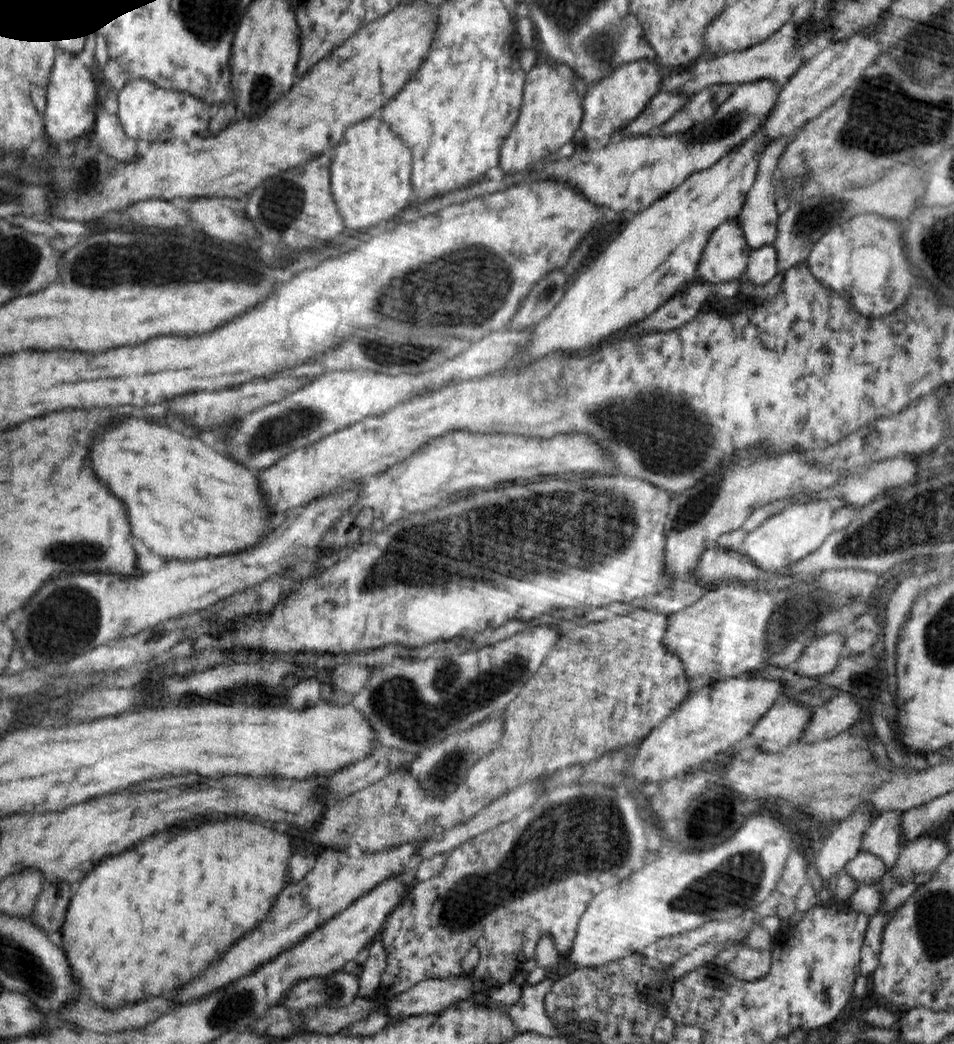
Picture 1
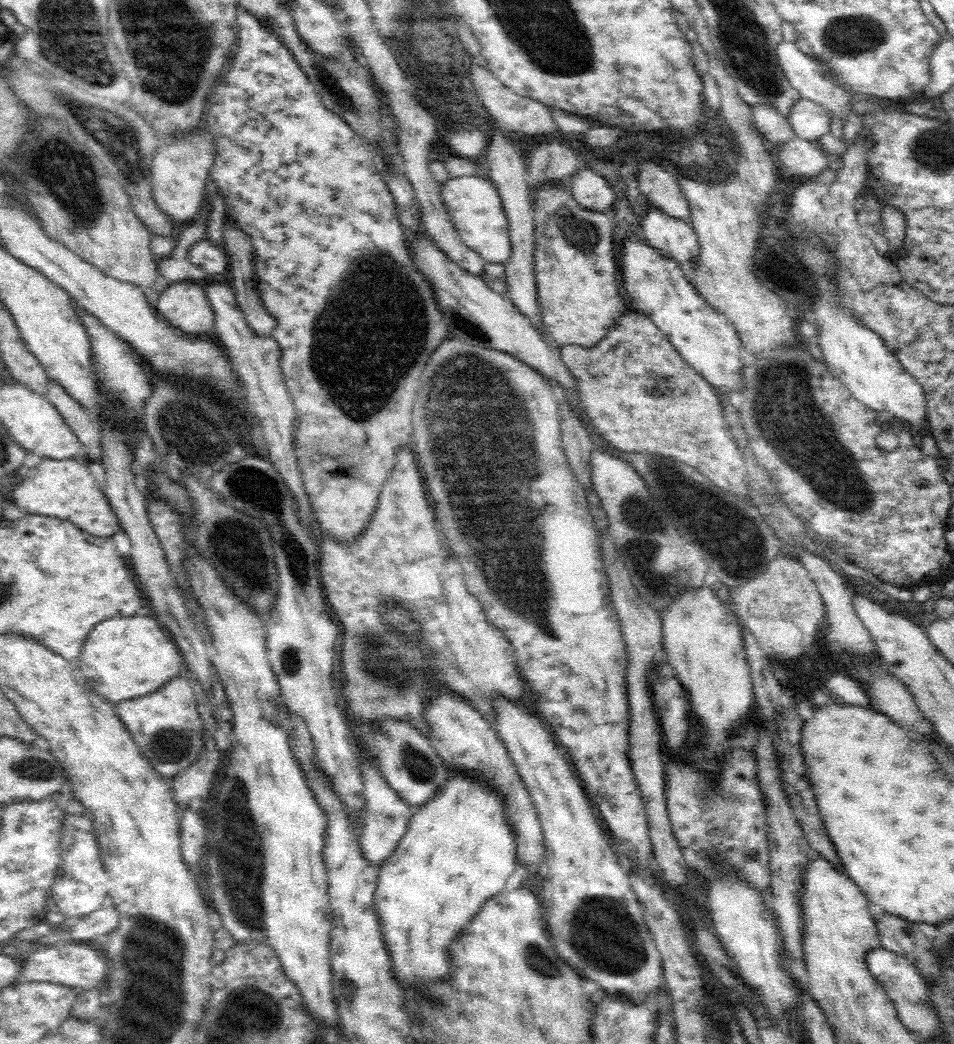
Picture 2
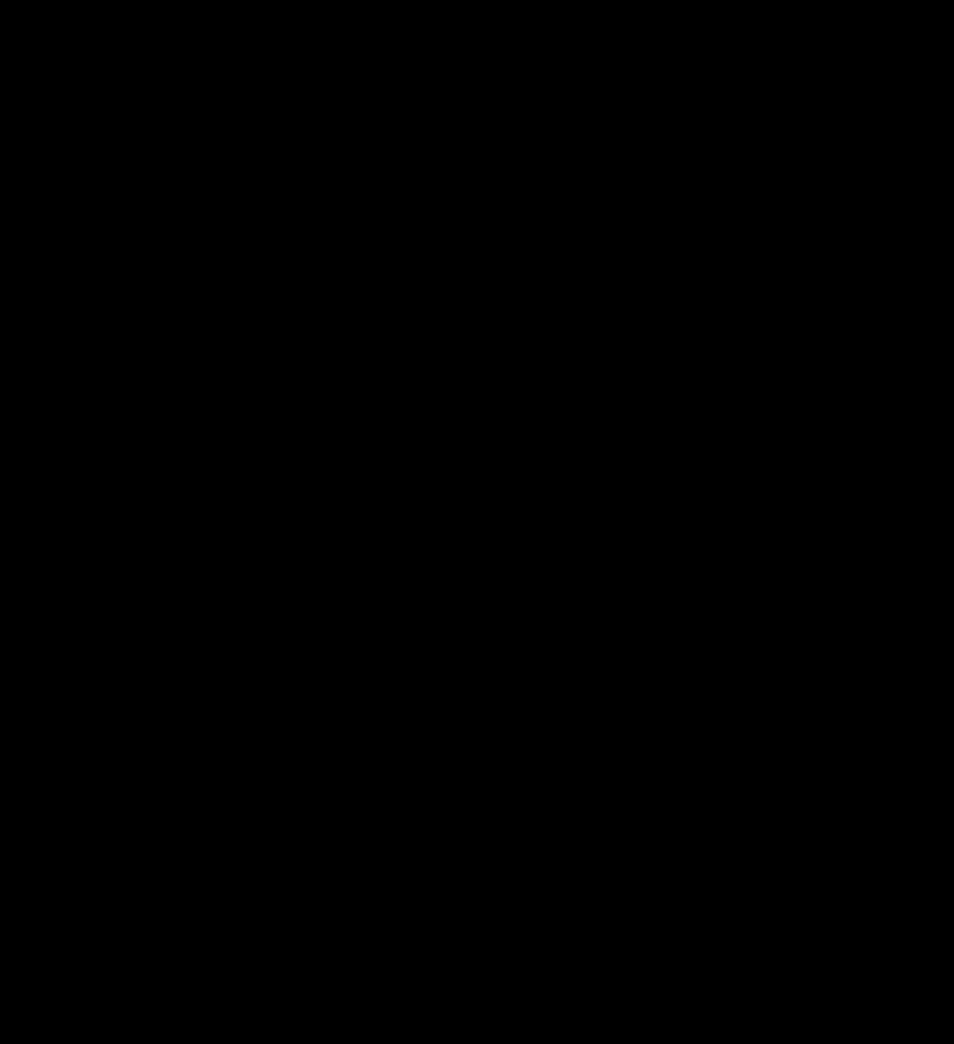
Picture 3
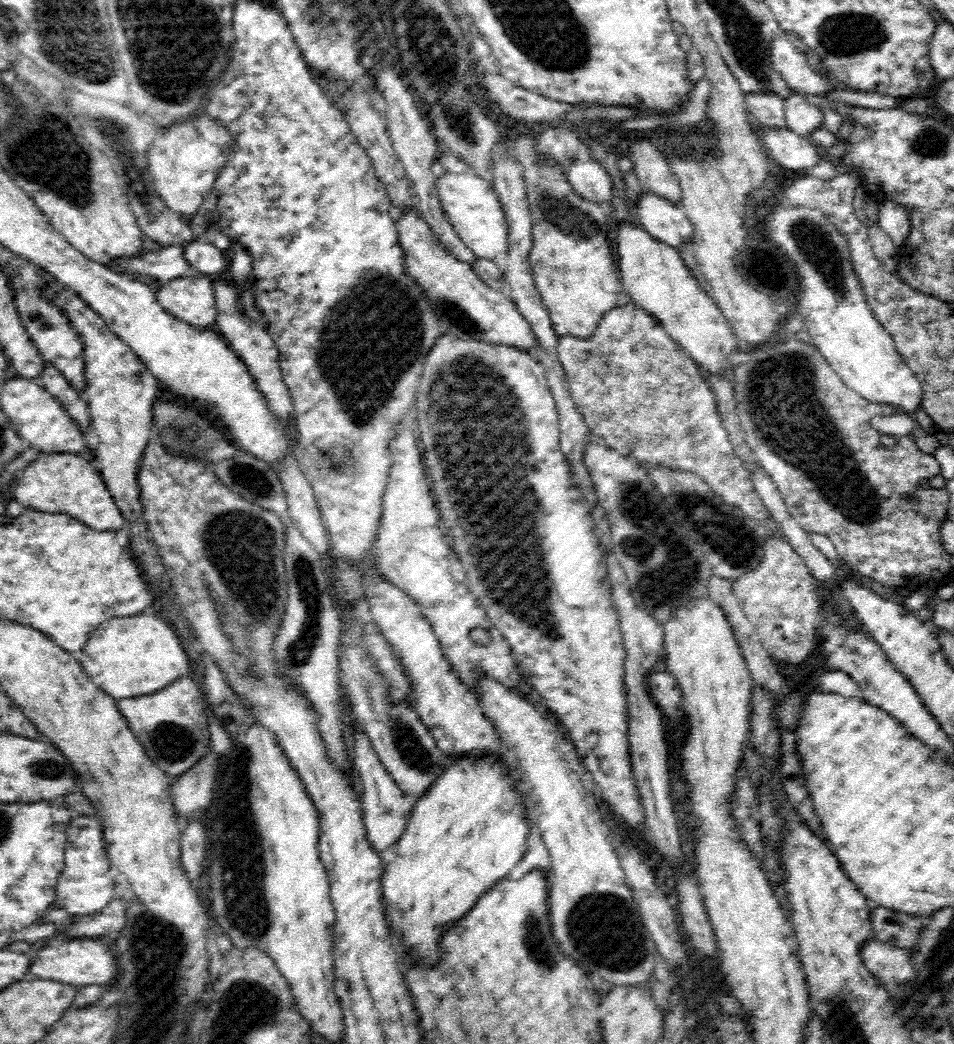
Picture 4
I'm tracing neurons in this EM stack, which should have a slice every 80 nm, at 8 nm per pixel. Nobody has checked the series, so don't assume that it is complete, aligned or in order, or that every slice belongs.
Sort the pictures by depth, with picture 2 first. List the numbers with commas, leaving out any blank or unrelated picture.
2, 4, 1

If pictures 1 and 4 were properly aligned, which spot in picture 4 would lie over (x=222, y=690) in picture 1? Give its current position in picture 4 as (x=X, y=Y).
(x=663, y=764)

